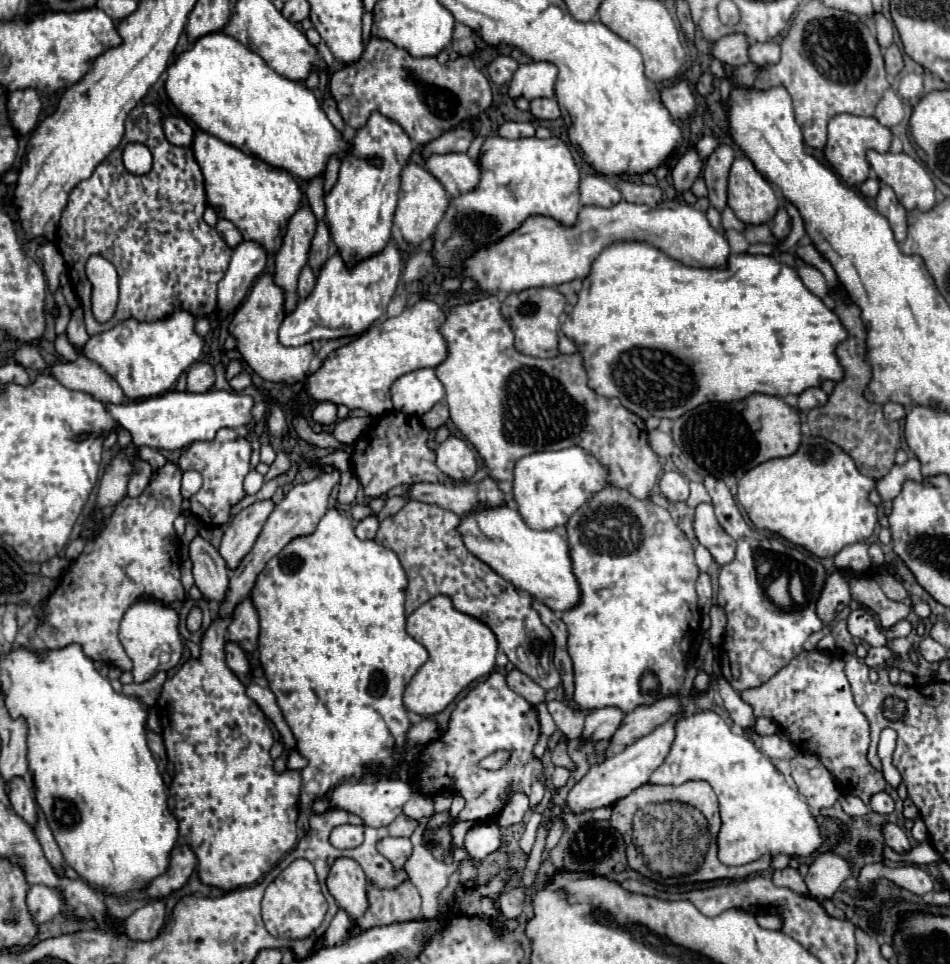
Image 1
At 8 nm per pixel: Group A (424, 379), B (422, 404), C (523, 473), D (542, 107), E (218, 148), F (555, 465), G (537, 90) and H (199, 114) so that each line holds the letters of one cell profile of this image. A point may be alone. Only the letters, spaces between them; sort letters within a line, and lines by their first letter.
A B
C F
D
E
G
H

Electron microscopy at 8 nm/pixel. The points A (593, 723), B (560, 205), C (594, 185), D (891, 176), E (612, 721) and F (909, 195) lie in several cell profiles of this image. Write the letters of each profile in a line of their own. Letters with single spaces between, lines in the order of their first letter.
A E
B
C
D F

